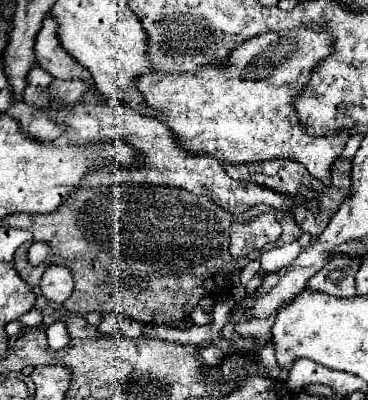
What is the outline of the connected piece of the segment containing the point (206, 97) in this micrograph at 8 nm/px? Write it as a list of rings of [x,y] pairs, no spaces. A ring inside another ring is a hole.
[[[306,28],[300,30],[284,30],[262,34],[254,40],[244,42],[228,56],[228,68],[204,66],[198,74],[158,74],[146,72],[136,76],[134,86],[142,94],[144,106],[156,110],[166,120],[166,126],[172,130],[176,144],[190,154],[208,154],[218,162],[228,164],[252,164],[264,160],[294,160],[304,164],[304,168],[320,180],[324,186],[330,184],[330,168],[334,160],[342,154],[344,144],[348,140],[346,132],[338,132],[338,136],[314,138],[302,132],[298,126],[298,118],[294,112],[294,96],[302,92],[306,80],[310,80],[310,72],[314,64],[326,58],[332,52],[332,34],[328,32],[310,32]]]

